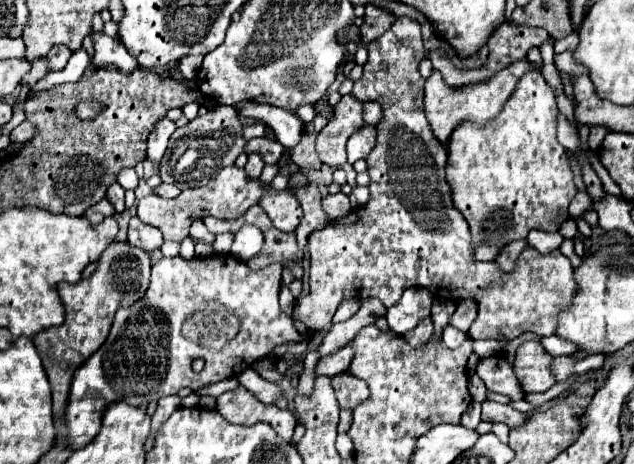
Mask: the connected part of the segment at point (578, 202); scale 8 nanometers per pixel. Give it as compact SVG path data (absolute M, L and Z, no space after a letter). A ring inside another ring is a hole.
M578 192L576 198L570 204L570 216L572 218L578 218L588 206L592 206L592 198L588 196L588 192Z

